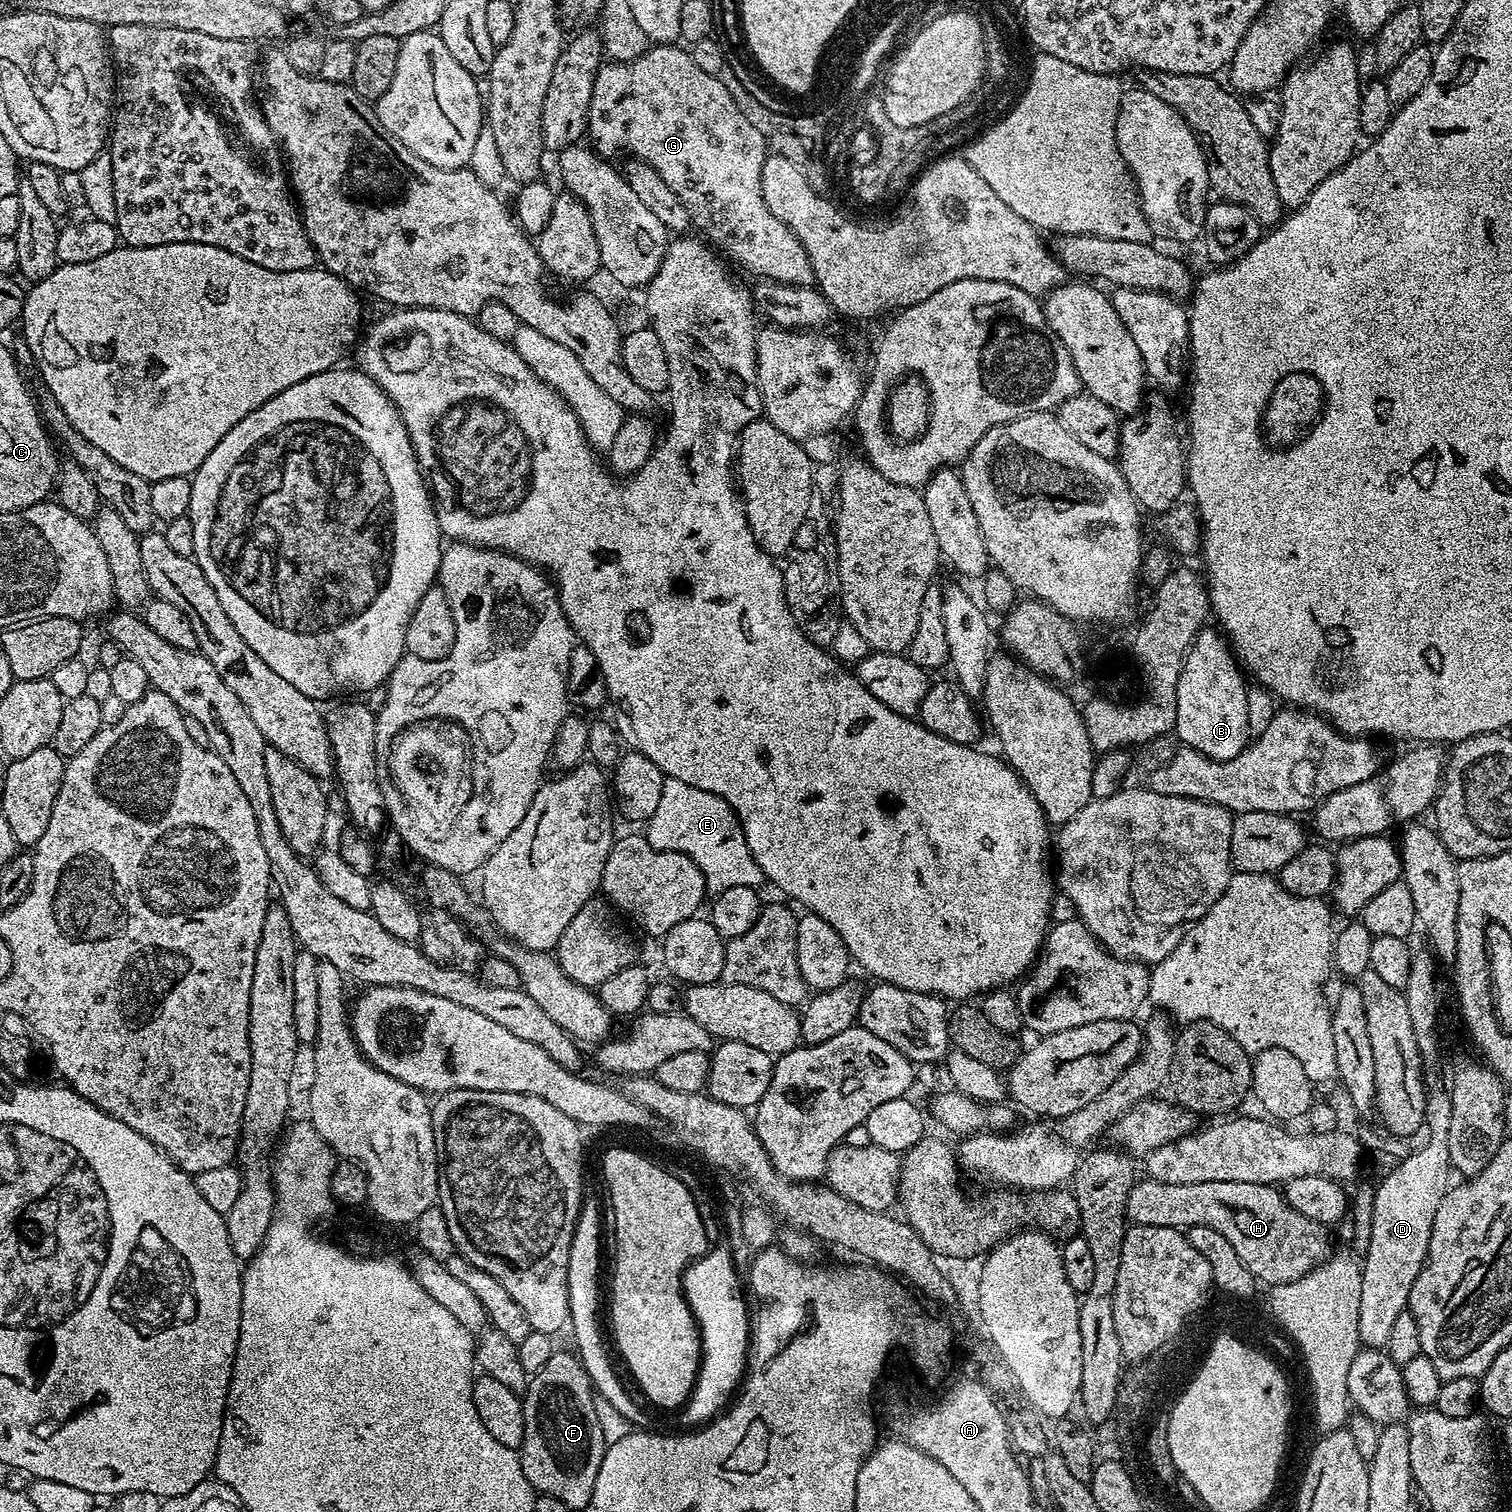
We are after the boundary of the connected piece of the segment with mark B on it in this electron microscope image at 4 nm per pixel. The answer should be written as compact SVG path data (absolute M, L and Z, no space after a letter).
M1211 626L1201 628L1200 633L1197 634L1192 645L1189 646L1184 659L1182 674L1178 678L1174 736L1180 739L1179 743L1183 747L1198 750L1212 760L1229 760L1248 747L1250 743L1248 719L1246 718L1246 694L1248 688L1246 683L1244 684L1245 673L1242 671L1233 649L1230 647L1229 641L1215 627L1213 628Z

